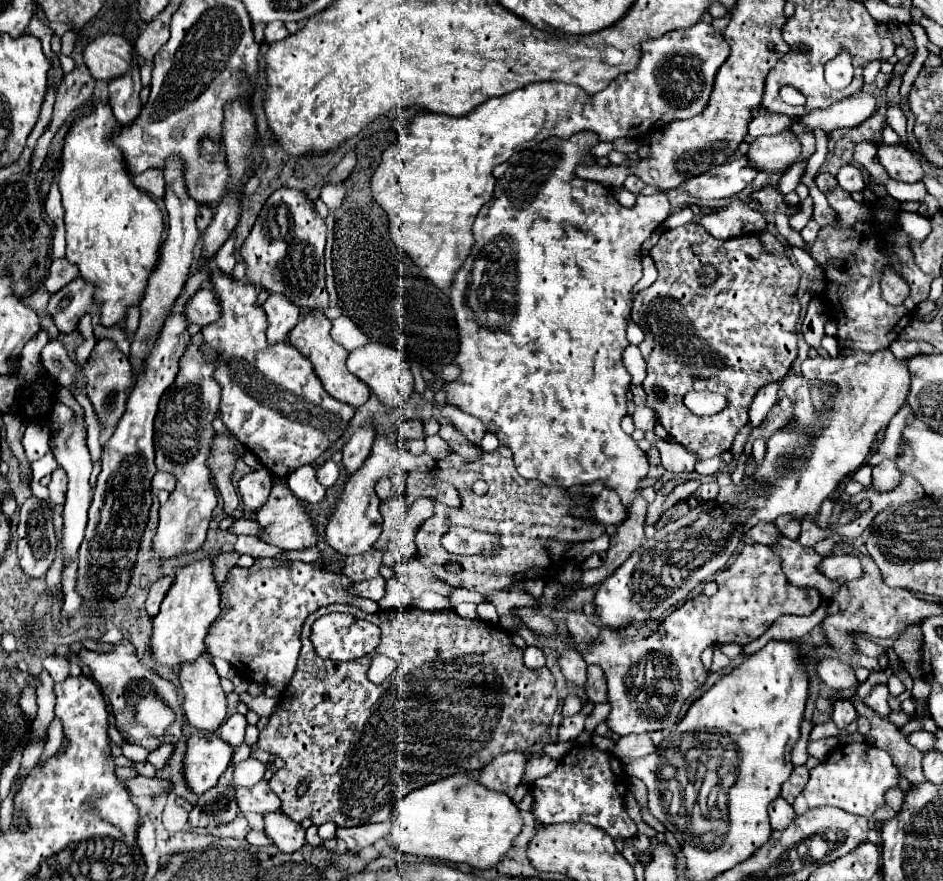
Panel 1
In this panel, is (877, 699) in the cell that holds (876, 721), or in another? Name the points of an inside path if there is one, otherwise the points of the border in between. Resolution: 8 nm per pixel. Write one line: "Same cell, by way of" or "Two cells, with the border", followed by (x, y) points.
Two cells, with the border (864, 700), (865, 705), (869, 706), (877, 715), (888, 718)

